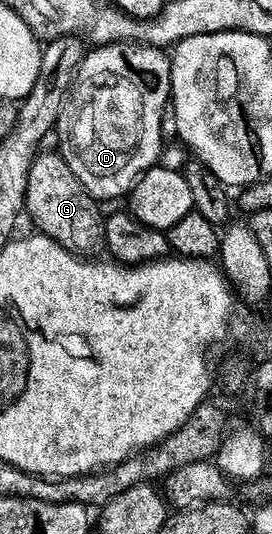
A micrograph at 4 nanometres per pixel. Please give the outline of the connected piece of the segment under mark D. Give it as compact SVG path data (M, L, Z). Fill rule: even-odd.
M107 44L94 47L86 55L85 59L81 61L79 71L76 73L73 82L73 92L69 96L69 101L65 103L65 108L62 110L61 116L57 119L55 136L56 139L61 139L59 155L67 162L67 166L75 174L75 178L79 178L81 185L93 195L94 200L106 202L105 200L117 200L120 196L128 197L133 189L137 187L137 181L145 173L162 163L161 147L165 144L165 136L161 131L165 128L164 120L165 116L167 120L167 109L170 107L172 94L173 61L162 49L150 48L143 44Z

